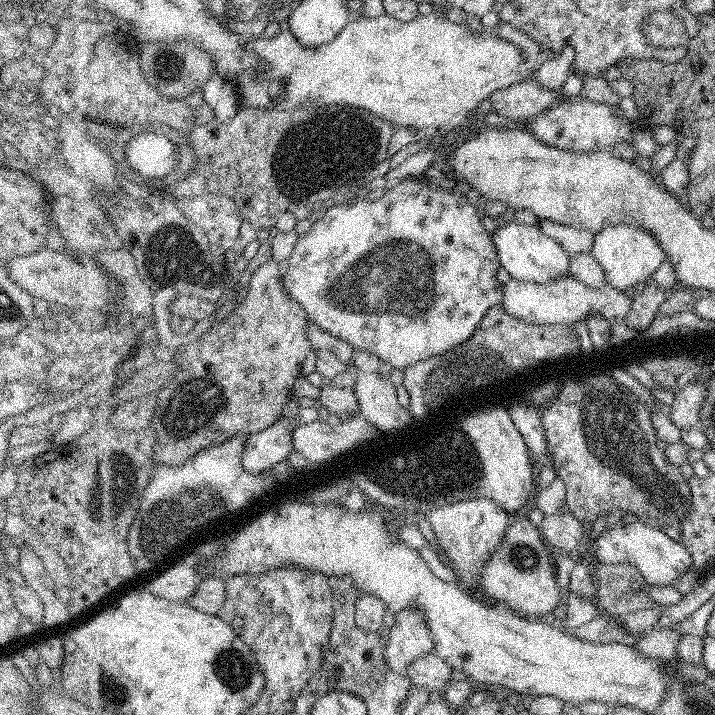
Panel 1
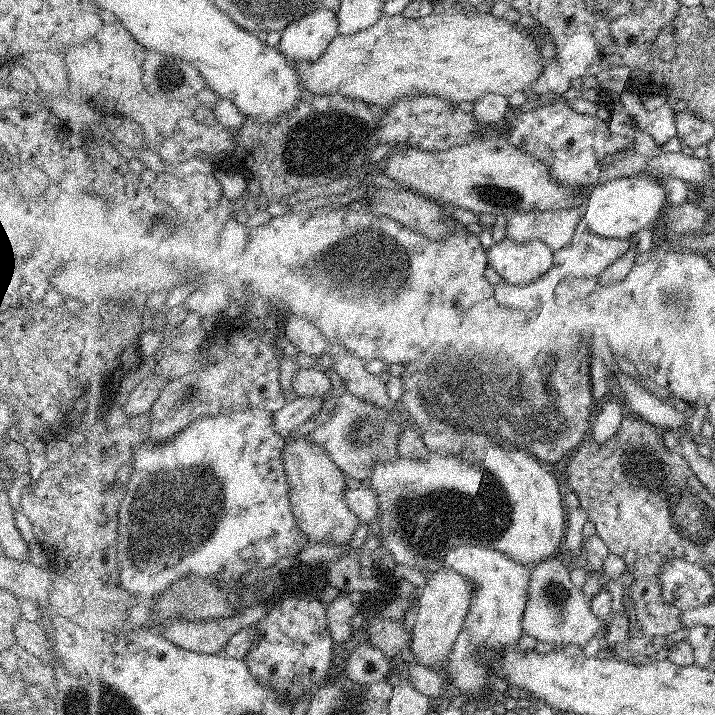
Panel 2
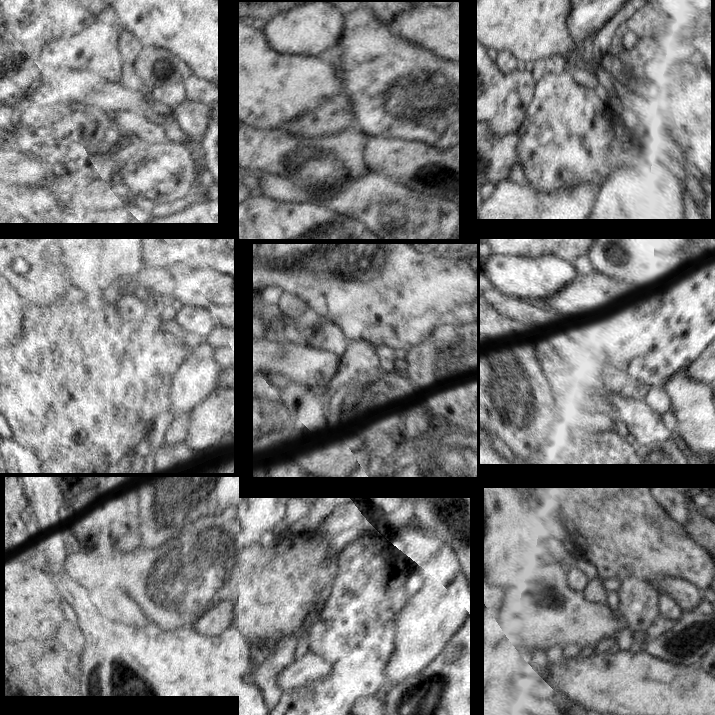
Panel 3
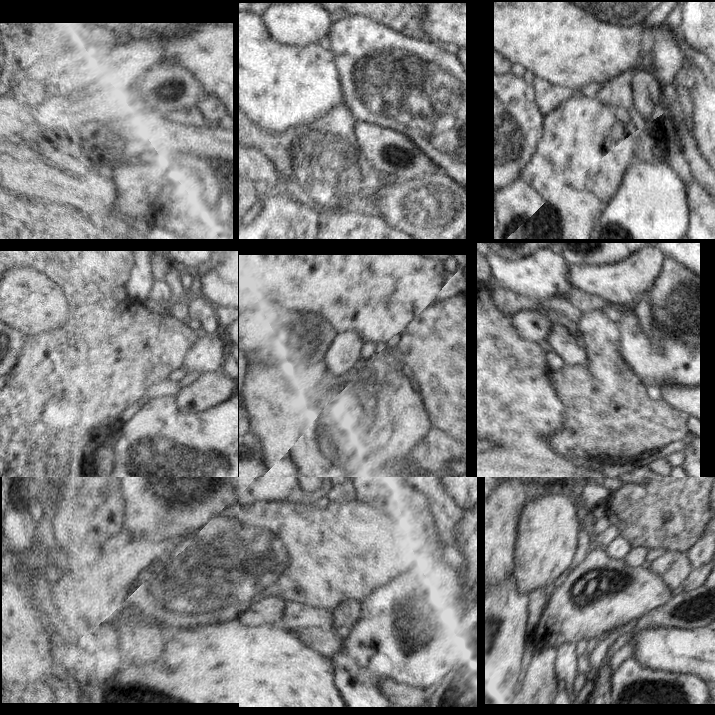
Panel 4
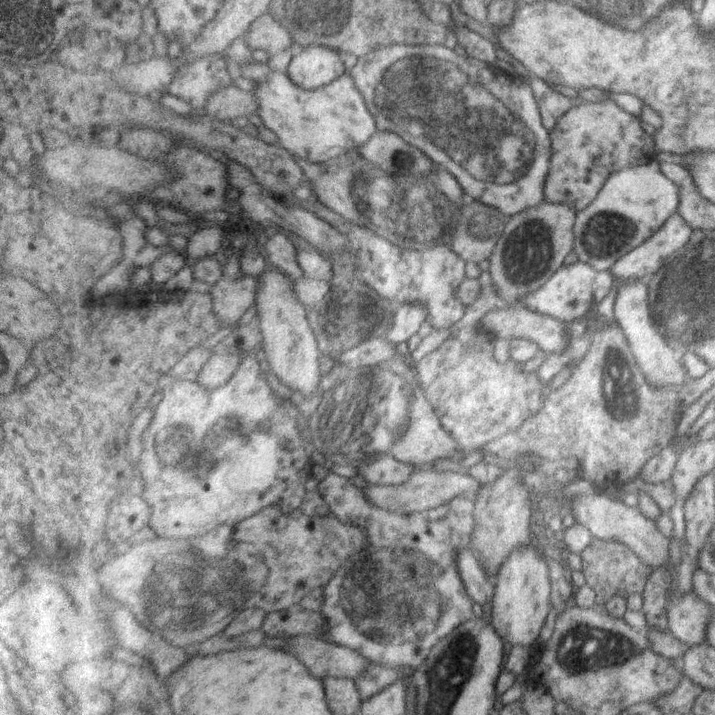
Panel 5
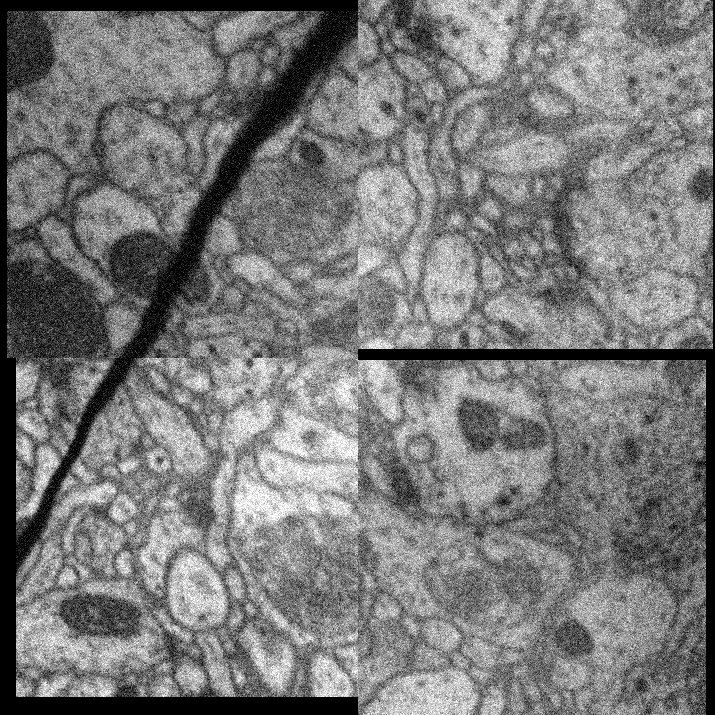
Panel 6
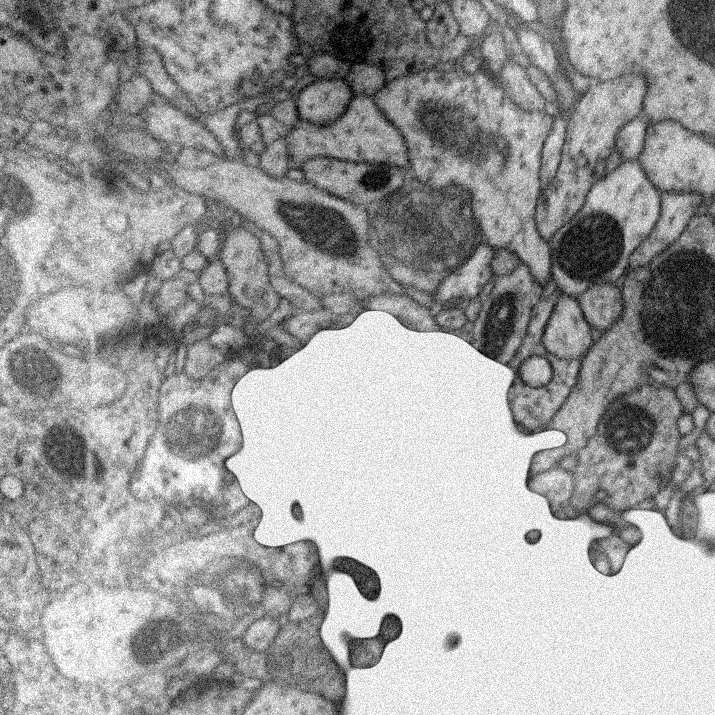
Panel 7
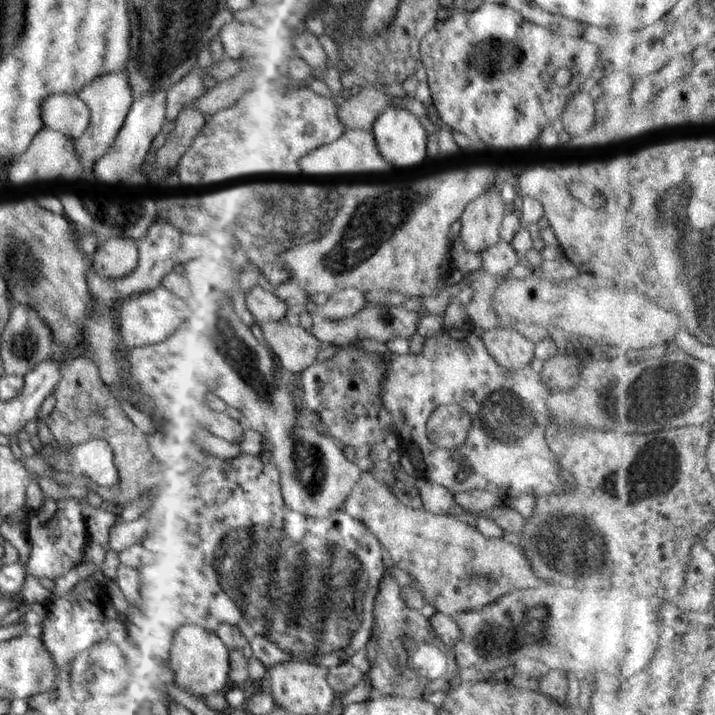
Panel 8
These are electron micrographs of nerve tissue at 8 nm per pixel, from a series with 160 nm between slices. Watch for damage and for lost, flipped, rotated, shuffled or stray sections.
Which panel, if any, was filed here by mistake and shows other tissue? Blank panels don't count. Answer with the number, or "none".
none

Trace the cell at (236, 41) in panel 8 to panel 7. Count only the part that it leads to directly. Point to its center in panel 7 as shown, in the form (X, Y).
(360, 10)

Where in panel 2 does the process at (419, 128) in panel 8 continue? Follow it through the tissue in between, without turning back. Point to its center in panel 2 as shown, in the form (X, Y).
(309, 39)

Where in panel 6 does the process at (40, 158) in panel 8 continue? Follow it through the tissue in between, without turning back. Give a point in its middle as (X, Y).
(31, 187)

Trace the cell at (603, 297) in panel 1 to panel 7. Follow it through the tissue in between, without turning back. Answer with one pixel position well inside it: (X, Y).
(678, 209)

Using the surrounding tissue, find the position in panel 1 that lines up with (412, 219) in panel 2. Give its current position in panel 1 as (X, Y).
(431, 217)

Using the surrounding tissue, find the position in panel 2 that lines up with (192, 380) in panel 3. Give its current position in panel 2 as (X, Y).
(181, 363)

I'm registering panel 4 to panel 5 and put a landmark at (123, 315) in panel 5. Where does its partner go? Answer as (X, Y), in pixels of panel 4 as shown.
(139, 327)

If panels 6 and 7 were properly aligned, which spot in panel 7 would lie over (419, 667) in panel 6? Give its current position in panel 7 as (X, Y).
(280, 673)

